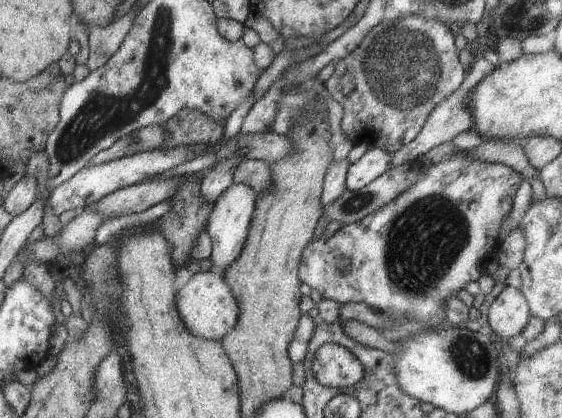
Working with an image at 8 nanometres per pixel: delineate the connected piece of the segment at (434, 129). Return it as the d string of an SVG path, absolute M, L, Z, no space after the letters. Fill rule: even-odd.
M478 56L468 72L464 75L461 85L430 111L428 118L424 121L418 134L416 134L408 144L389 153L389 164L392 167L395 167L404 163L412 162L412 160L418 158L418 156L422 156L422 154L428 152L431 148L452 140L452 138L457 134L460 134L463 130L470 130L473 120L469 108L465 104L465 98L467 97L467 94L471 92L471 88L474 85L477 85L484 76L490 74L494 67L495 66L493 66L489 61L483 59L482 56Z

